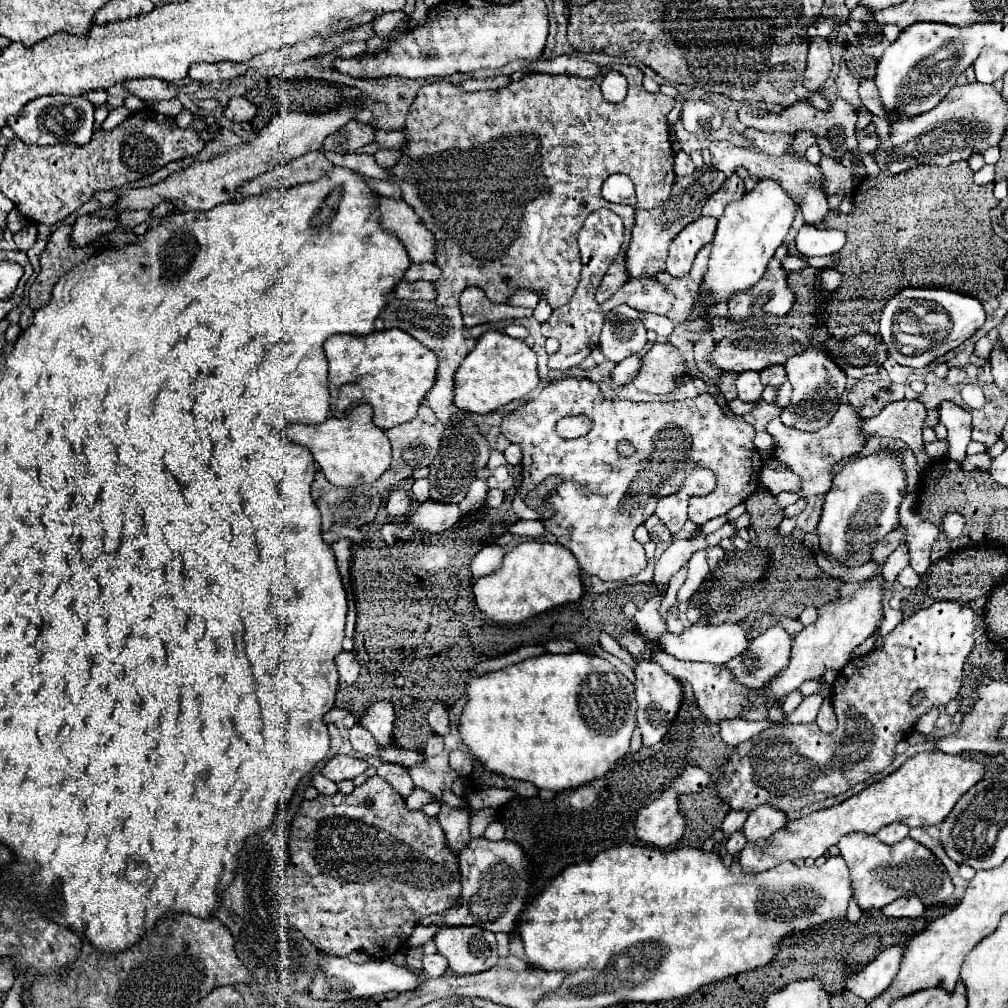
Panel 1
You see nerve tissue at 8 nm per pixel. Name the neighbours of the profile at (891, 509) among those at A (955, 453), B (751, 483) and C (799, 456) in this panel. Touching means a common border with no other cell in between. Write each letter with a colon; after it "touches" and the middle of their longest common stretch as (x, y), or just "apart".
A: apart
B: apart
C: touches (830, 486)

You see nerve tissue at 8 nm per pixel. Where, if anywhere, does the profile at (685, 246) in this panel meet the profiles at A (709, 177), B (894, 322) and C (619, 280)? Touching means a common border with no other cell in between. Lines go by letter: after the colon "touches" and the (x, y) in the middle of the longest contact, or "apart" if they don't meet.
A: touches (674, 237)
B: apart
C: apart

